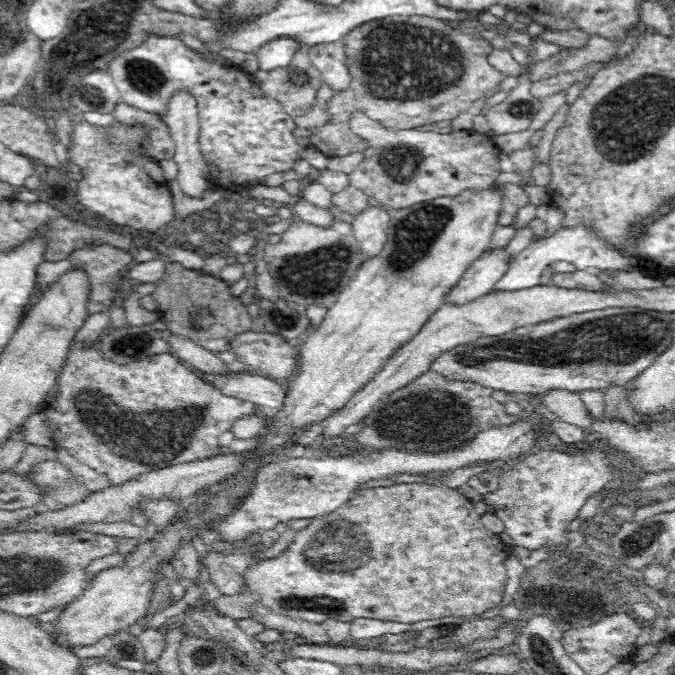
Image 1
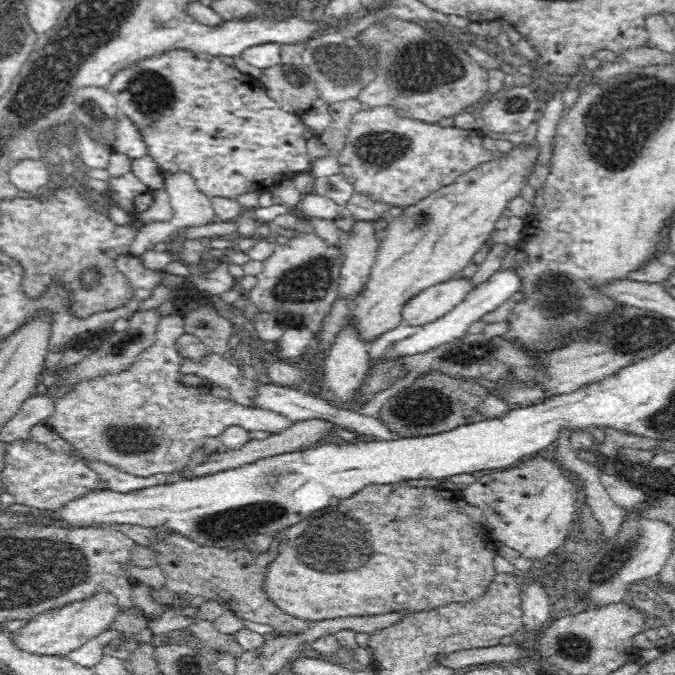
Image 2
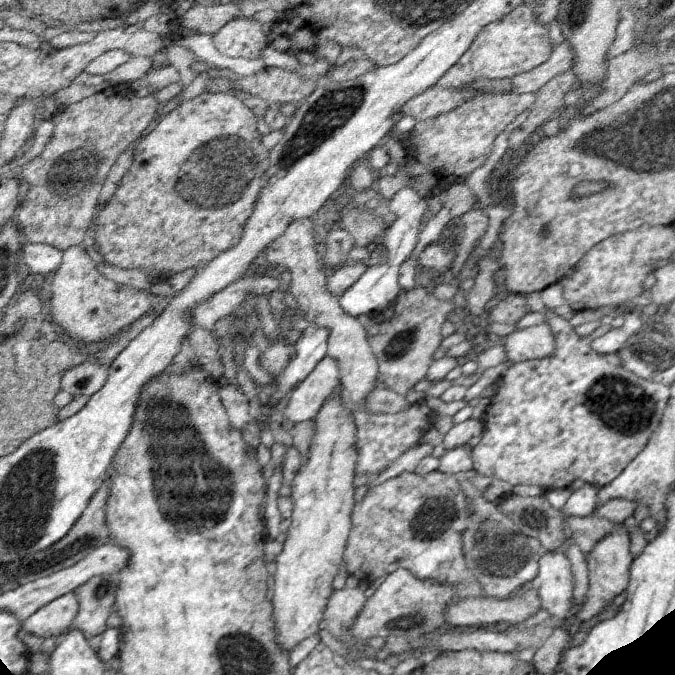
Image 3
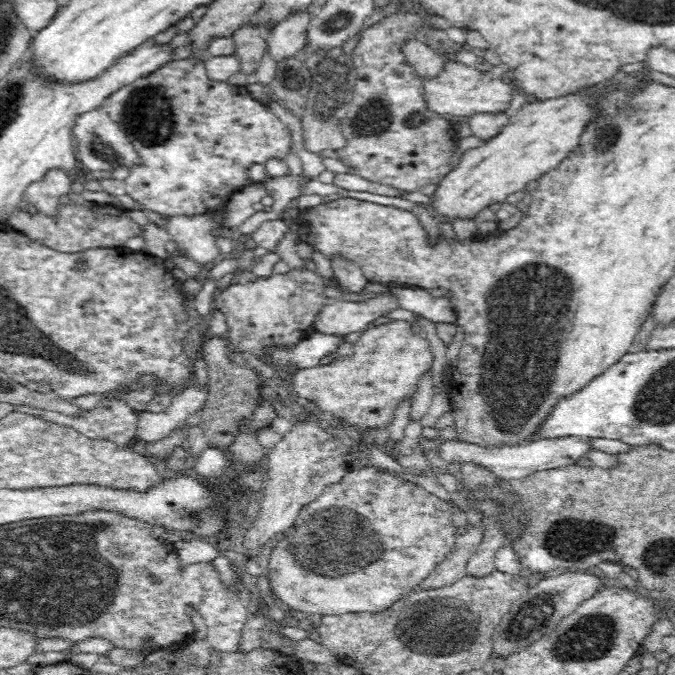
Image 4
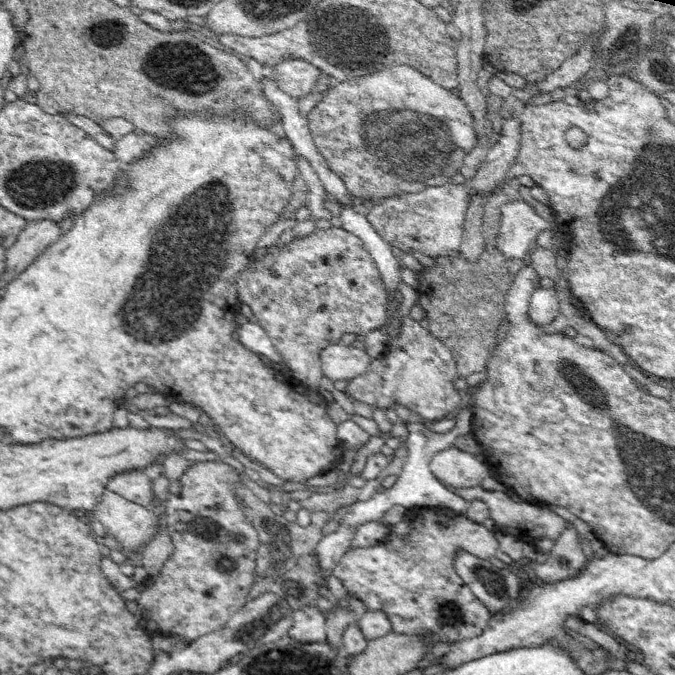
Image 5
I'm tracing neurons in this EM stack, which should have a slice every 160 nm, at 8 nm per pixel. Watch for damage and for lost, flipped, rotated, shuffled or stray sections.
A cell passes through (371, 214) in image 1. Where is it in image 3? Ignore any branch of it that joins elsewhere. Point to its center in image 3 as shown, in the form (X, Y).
(294, 249)

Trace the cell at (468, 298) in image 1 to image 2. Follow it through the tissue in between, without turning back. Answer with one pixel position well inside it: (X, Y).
(432, 304)

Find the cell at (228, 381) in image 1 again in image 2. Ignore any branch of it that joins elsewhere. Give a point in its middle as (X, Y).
(296, 406)

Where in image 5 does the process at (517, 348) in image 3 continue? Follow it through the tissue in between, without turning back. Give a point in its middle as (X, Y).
(458, 467)

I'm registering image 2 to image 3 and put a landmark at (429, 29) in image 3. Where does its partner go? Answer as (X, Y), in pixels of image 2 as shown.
(78, 528)

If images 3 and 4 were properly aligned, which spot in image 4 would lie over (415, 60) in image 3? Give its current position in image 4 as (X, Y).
(108, 512)

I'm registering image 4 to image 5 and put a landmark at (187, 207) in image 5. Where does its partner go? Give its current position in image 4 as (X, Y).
(523, 410)

